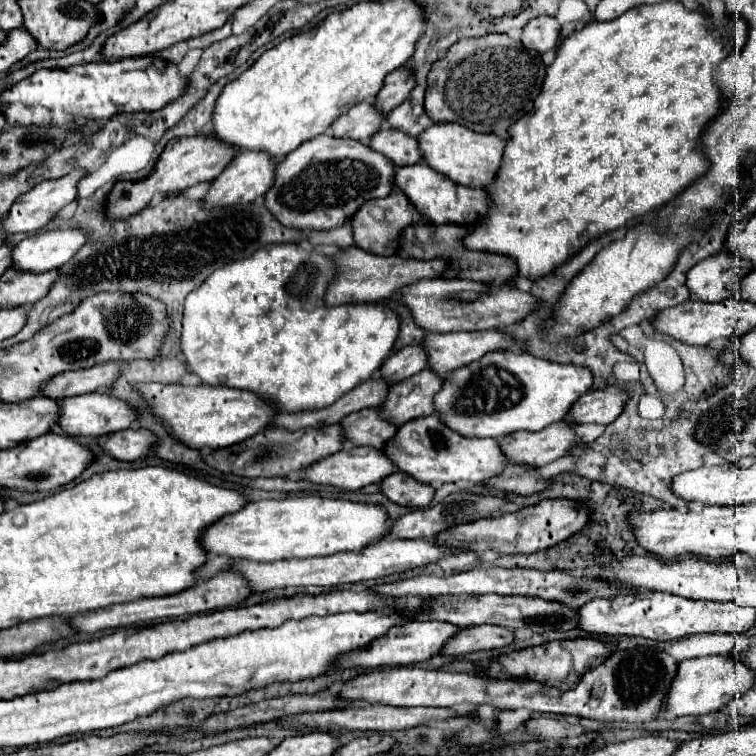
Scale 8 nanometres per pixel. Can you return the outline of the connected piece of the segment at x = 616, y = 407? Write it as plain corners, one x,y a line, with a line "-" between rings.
614,386
602,388
598,392
586,392
580,396
566,414
566,422
572,424
604,424
614,422
626,402
626,394

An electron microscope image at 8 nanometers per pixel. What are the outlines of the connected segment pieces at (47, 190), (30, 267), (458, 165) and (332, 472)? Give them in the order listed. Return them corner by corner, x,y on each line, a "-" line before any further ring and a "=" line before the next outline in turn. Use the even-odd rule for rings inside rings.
74,170
74,172
70,172
70,174
66,174
66,176
58,178
58,180
44,180
44,182
40,182
40,184
36,184
32,190
28,190
26,194
20,194
20,196
16,198
16,202
12,204
10,212
6,214
6,218
2,220
4,232
6,232
6,234
24,232
24,234
26,234
26,232
36,232
36,230
40,230
40,228
44,228
44,226
50,222
50,218
52,218
52,214
54,214
56,210
60,210
62,206
70,204
70,202
78,196
76,184
78,184
78,180
80,180
82,176
84,176
82,170
=
48,230
24,238
12,250
12,268
42,274
66,264
86,242
80,230
=
438,122
426,128
418,138
418,148
422,152
422,160
436,170
438,174
450,178
456,184
468,186
468,188
484,188
494,172
500,166
502,150
506,140
494,136
494,134
478,134
472,130
466,130
464,126
458,126
456,122
=
348,446
348,448
342,448
342,450
318,460
318,462
306,466
300,472
300,480
312,482
312,484
334,486
334,488
340,488
340,490
360,490
360,488
364,488
368,484
382,482
382,478
386,478
392,472
394,472
394,464
382,454
382,450

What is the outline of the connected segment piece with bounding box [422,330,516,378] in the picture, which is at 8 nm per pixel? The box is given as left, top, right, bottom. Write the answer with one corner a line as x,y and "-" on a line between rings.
500,330
484,332
448,332
448,334
426,334
424,342
428,368
446,378
448,372
462,368
474,360
480,360
486,352
512,348
516,342

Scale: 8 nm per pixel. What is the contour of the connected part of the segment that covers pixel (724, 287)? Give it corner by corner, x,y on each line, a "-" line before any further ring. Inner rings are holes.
718,252
688,270
686,286
700,302
720,302
734,294
740,278
752,268
752,262
736,254

